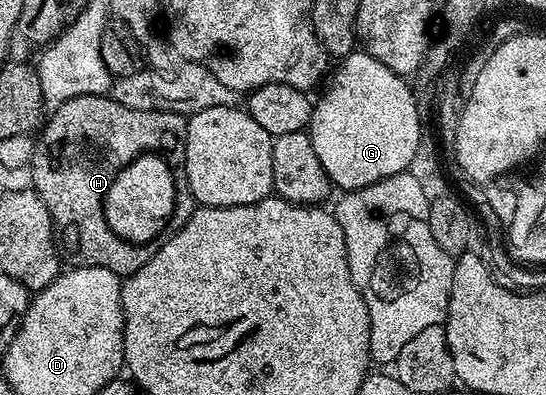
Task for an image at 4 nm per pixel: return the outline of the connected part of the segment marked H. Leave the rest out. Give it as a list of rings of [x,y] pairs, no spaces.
[[[81,95],[80,97],[72,97],[68,101],[64,101],[60,106],[53,108],[49,112],[48,118],[45,120],[44,126],[41,128],[40,134],[37,136],[34,152],[32,153],[31,165],[31,181],[32,190],[34,190],[44,201],[44,205],[48,209],[50,219],[54,223],[57,242],[60,244],[60,251],[63,256],[66,255],[71,259],[74,267],[99,267],[100,269],[112,269],[112,273],[116,273],[120,277],[129,277],[135,275],[144,265],[148,265],[148,261],[154,255],[150,249],[130,249],[130,245],[118,241],[112,233],[110,233],[110,219],[106,209],[140,209],[140,161],[142,159],[174,159],[174,157],[186,157],[186,125],[187,116],[177,115],[172,112],[148,111],[141,112],[140,109],[125,108],[124,105],[118,104],[116,100],[106,95]]]

